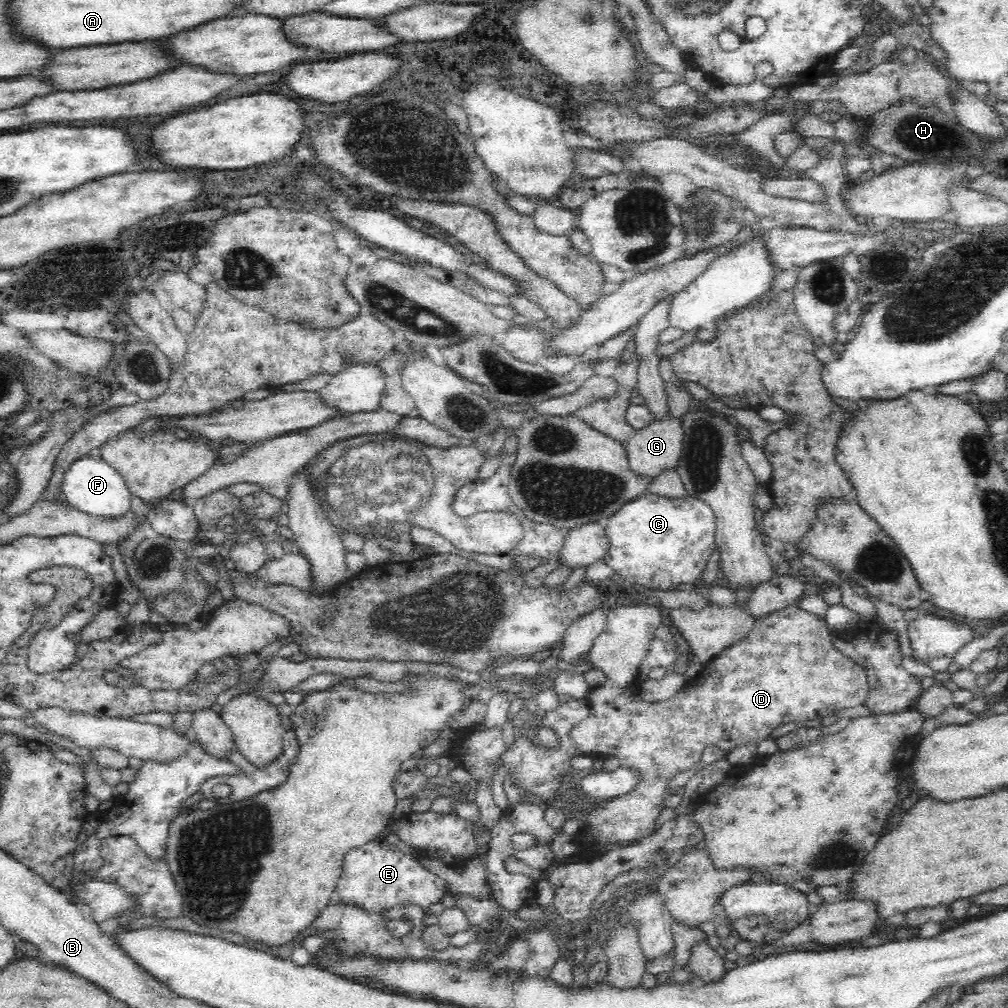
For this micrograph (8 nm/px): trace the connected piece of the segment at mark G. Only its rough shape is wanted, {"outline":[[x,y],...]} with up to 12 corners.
{"outline":[[653,416],[625,441],[632,470],[673,468],[679,418]]}

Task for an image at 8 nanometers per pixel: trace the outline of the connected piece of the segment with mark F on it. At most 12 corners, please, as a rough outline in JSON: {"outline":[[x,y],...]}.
{"outline":[[86,454],[60,480],[66,500],[94,516],[130,508],[123,476]]}

